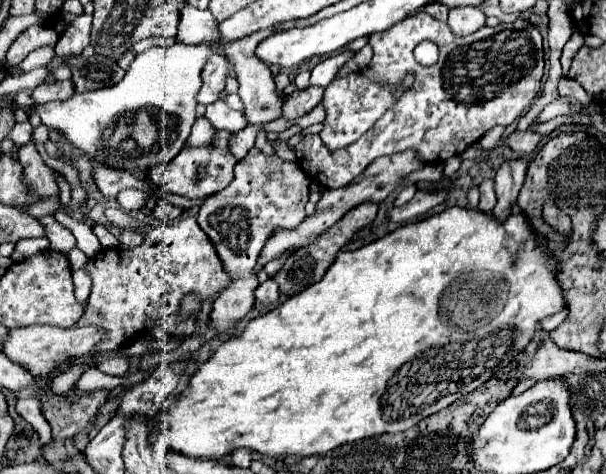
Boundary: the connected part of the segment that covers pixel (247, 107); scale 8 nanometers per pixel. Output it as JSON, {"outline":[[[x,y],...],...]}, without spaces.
{"outline":[[[276,24],[264,30],[258,31],[258,33],[252,33],[250,37],[242,37],[234,43],[226,43],[226,59],[234,65],[234,77],[238,79],[238,95],[244,103],[244,115],[250,123],[268,123],[268,121],[274,121],[278,117],[282,117],[282,97],[278,95],[276,91],[276,83],[274,83],[274,77],[272,77],[272,71],[266,63],[262,63],[256,55],[254,55],[254,49],[256,45],[270,37],[272,33],[277,32],[281,28],[280,24]]]}

